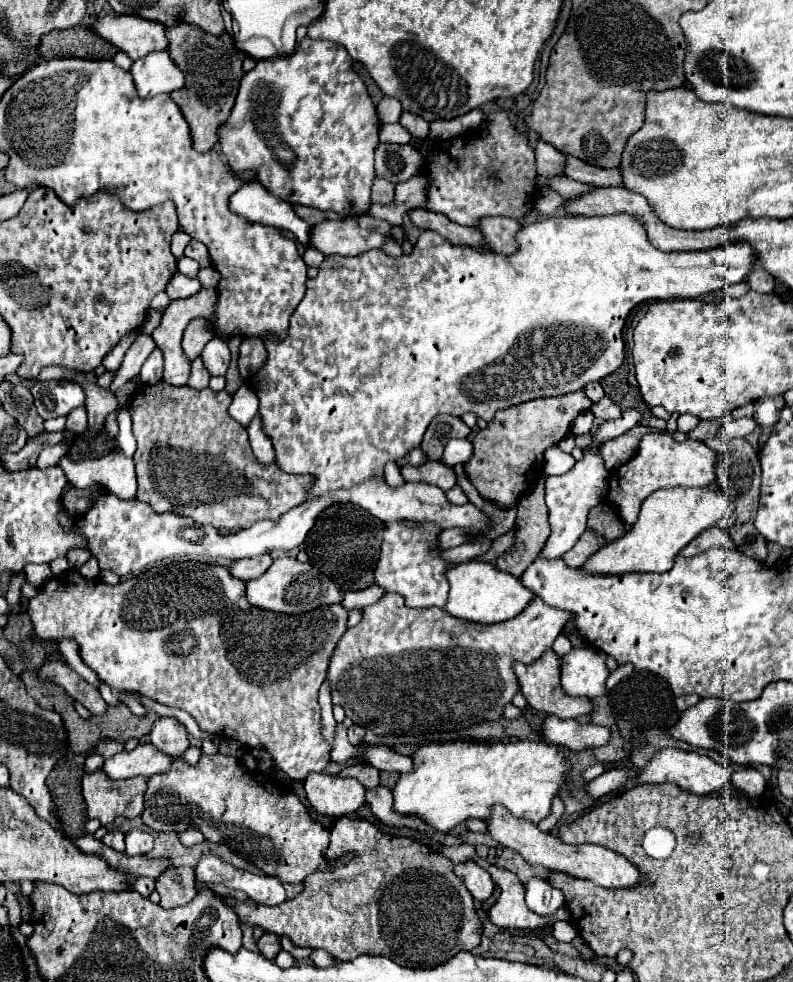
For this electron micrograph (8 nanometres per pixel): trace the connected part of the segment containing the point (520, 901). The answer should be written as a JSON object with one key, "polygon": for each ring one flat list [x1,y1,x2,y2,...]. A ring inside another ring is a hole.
{"polygon":[[475,857,475,861,485,871,491,873,493,883,501,889,501,895,499,895,497,903,489,909,489,919,499,929,507,929,507,931,515,931,515,929,537,929,537,927,543,927,547,923,555,923,557,919,569,919,569,913,567,913,565,907,561,907,555,917,535,915,525,905,525,899,523,899,525,887,523,887,523,883,519,883,517,875,513,875,507,869,495,867,495,865,491,865,489,861,485,861,481,857]]}

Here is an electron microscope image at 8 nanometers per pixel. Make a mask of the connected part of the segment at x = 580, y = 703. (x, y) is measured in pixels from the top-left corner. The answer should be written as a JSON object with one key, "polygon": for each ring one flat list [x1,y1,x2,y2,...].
{"polygon":[[547,651,543,657,539,657,539,661,531,663,531,665,517,665,515,673,517,673,519,685,521,685,521,693,525,695,527,703,535,711,541,711,545,715,555,715,559,719,577,719,581,715,593,713,591,699,569,697,563,693,563,689,559,689,559,657,553,651]]}

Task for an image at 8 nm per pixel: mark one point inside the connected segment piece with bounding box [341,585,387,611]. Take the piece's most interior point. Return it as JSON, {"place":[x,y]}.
{"place":[372,594]}

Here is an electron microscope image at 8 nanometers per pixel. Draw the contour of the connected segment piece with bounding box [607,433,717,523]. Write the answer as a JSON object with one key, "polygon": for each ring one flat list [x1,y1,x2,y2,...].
{"polygon":[[649,433,641,439,637,453,621,467,613,471,609,477,609,493,607,503,617,505,621,519,627,523,635,523,639,515,641,503,659,489,671,487,707,487,715,479,715,465,717,453,709,449,703,441,687,439,683,443,675,443,669,433]]}

